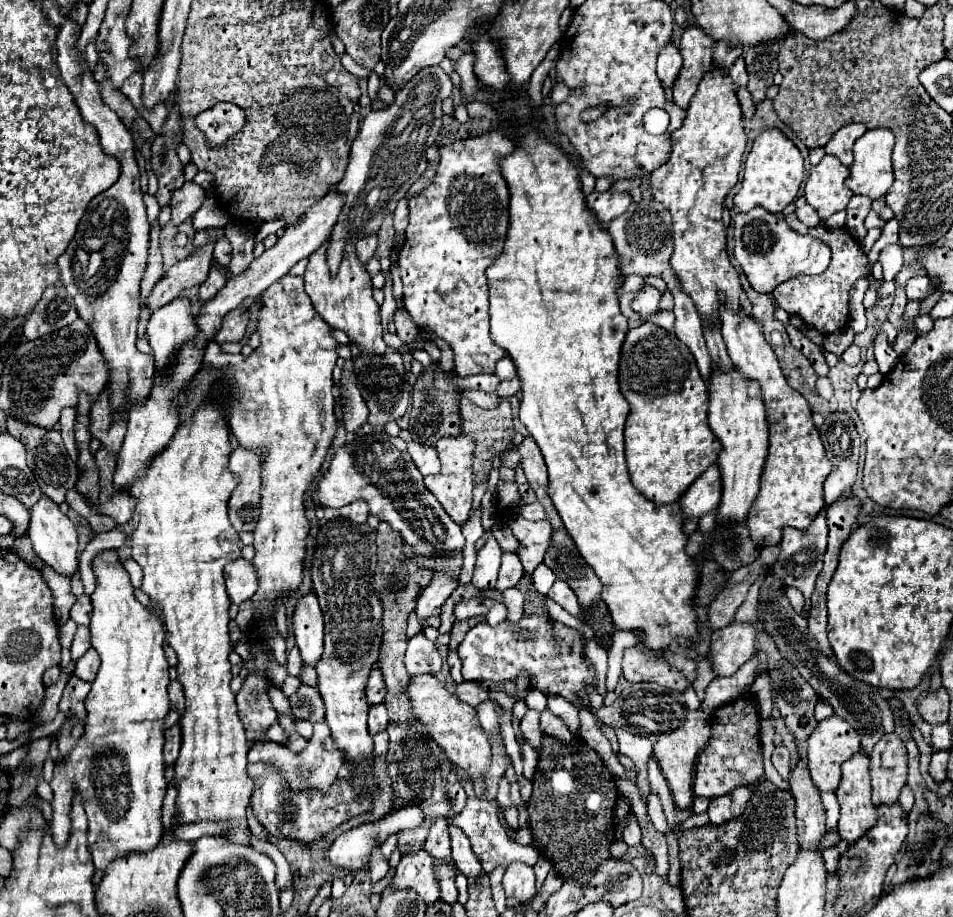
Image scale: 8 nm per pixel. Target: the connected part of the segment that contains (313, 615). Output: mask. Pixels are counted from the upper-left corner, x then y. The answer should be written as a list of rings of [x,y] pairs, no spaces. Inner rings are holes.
[[[309,592],[297,600],[293,612],[293,632],[303,662],[315,666],[315,660],[323,654],[323,614],[315,592]]]

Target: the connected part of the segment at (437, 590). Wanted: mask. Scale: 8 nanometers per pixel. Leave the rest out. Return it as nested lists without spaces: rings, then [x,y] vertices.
[[[437,572],[431,580],[431,584],[421,592],[421,596],[417,598],[417,618],[421,624],[425,624],[425,620],[429,616],[437,616],[441,612],[441,604],[451,596],[451,592],[459,586],[459,578],[445,574],[445,572]]]

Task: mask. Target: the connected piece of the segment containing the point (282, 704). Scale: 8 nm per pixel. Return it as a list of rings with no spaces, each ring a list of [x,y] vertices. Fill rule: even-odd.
[[[269,684],[269,690],[267,690],[269,698],[271,698],[271,704],[277,708],[279,714],[291,714],[291,706],[289,706],[289,698],[273,684]]]

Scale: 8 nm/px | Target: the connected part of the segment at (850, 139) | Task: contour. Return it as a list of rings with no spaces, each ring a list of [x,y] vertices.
[[[847,124],[843,126],[825,146],[825,152],[839,158],[841,164],[851,166],[853,164],[853,144],[857,138],[861,138],[865,134],[865,126],[863,124]]]

